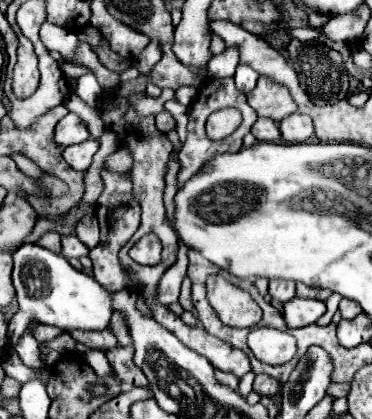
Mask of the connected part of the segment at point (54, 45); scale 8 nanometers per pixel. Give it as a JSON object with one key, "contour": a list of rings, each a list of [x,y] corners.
{"contour":[[[42,23],[40,39],[48,49],[56,49],[64,57],[74,55],[74,49],[78,45],[78,35],[74,31],[68,31],[68,29],[52,25],[52,23]]]}

